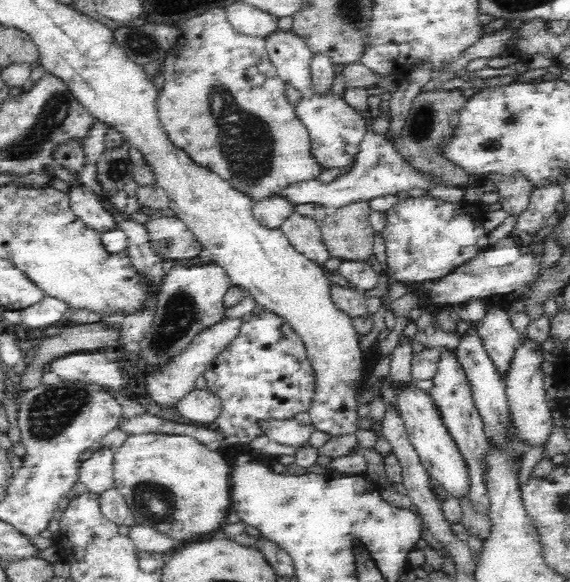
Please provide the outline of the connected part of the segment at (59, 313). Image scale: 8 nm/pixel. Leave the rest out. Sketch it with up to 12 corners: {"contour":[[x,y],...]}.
{"contour":[[44,296],[21,309],[26,327],[46,327],[63,319],[69,305]]}

